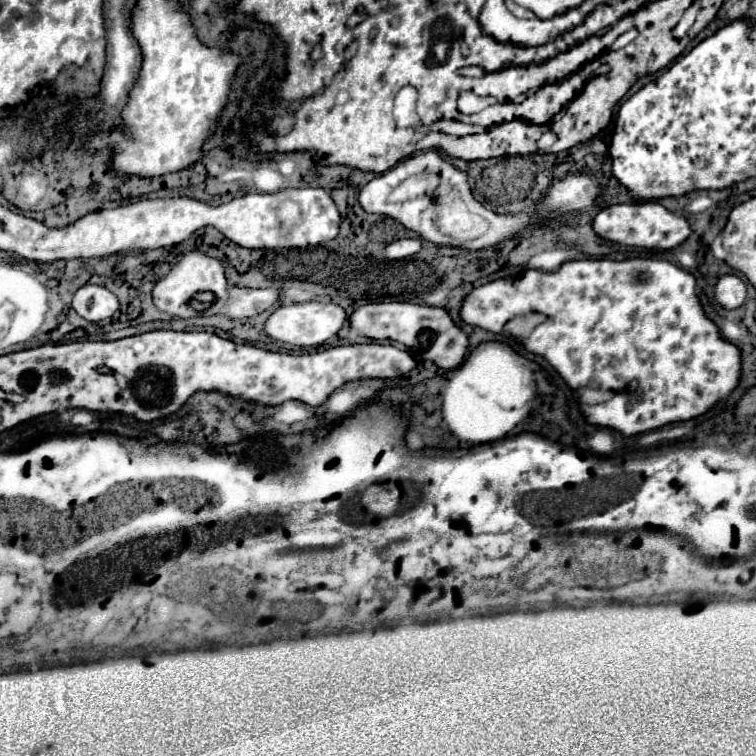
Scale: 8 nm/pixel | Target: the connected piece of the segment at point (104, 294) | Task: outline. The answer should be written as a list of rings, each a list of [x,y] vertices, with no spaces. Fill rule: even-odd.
[[[82,286],[72,300],[72,308],[88,322],[100,322],[112,318],[118,310],[118,298],[104,286]]]

